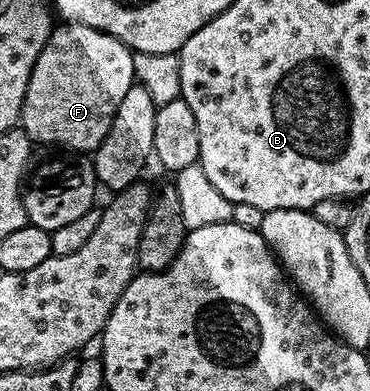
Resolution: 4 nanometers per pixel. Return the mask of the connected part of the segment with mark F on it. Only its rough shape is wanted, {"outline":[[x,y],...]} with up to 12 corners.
{"outline":[[58,24],[31,71],[20,128],[95,151],[134,83],[133,53]]}

